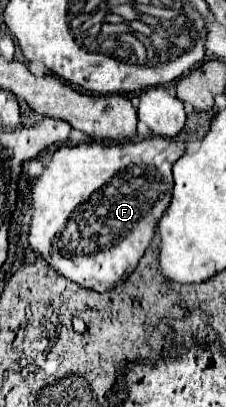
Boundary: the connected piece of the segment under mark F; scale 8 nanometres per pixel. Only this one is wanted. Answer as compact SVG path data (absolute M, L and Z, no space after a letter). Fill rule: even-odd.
M150 136L144 138L140 142L134 144L116 144L116 146L104 146L98 142L84 142L78 146L62 146L60 150L56 150L52 154L52 158L46 162L46 170L40 178L34 180L32 184L32 222L30 222L30 248L38 254L44 256L44 260L58 270L60 274L64 274L68 280L84 286L84 288L92 288L96 292L108 292L112 290L122 276L130 276L134 272L134 268L138 266L138 260L144 256L144 252L150 248L154 236L156 236L156 222L164 216L164 210L168 210L168 202L172 200L172 164L184 154L186 150L186 142L184 140L176 140L176 138L162 138L162 136Z

